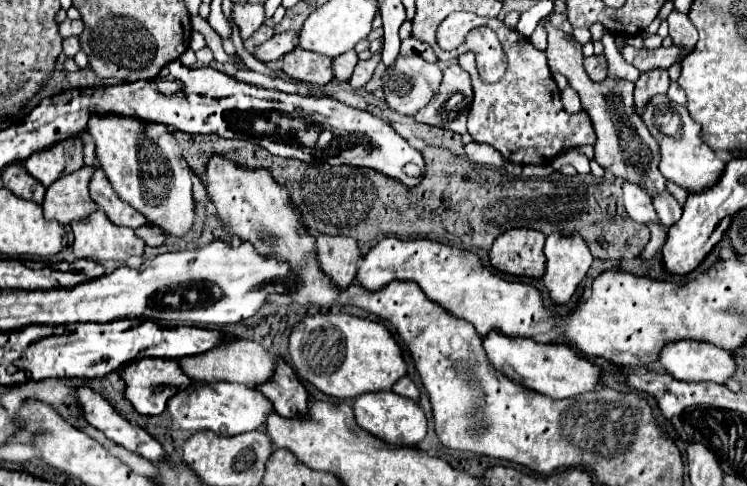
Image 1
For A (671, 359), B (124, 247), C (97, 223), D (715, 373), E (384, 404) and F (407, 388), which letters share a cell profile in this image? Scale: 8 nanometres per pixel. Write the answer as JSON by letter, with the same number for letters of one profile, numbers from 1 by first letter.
{"A":1,"B":2,"C":2,"D":1,"E":3,"F":4}

